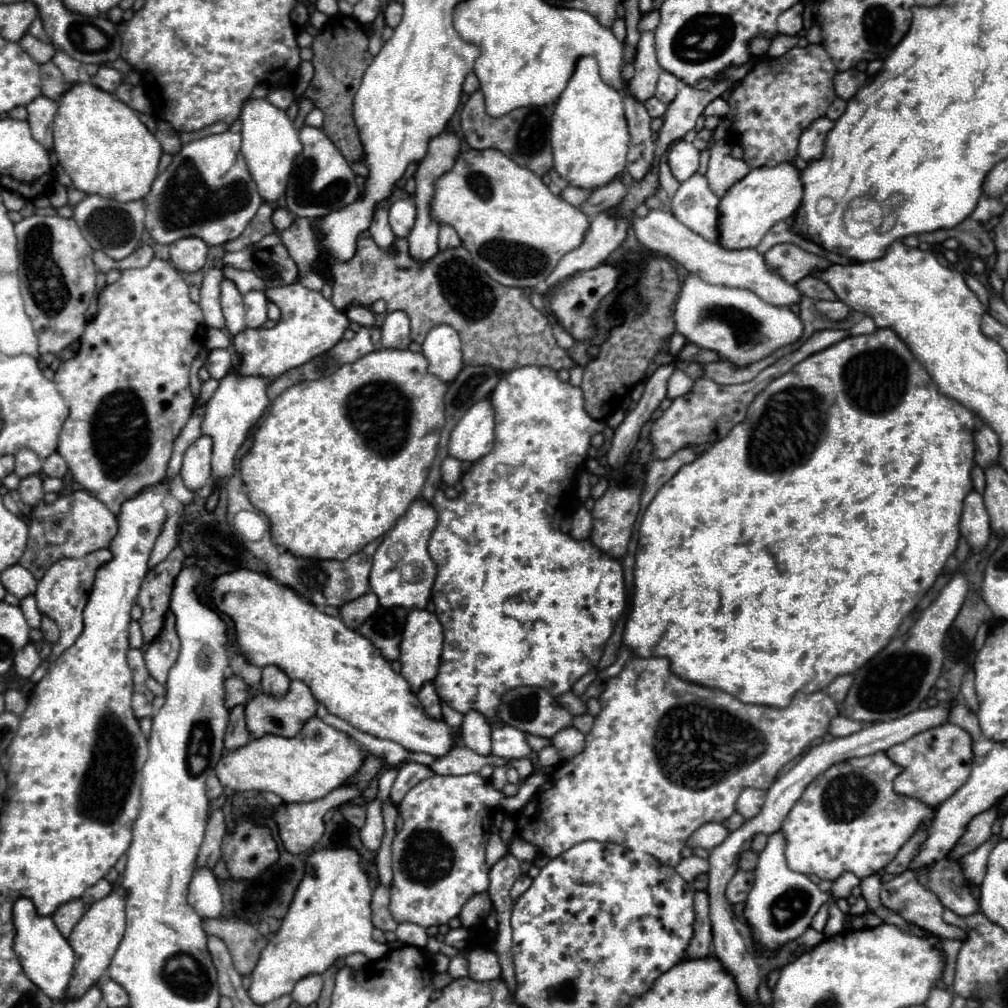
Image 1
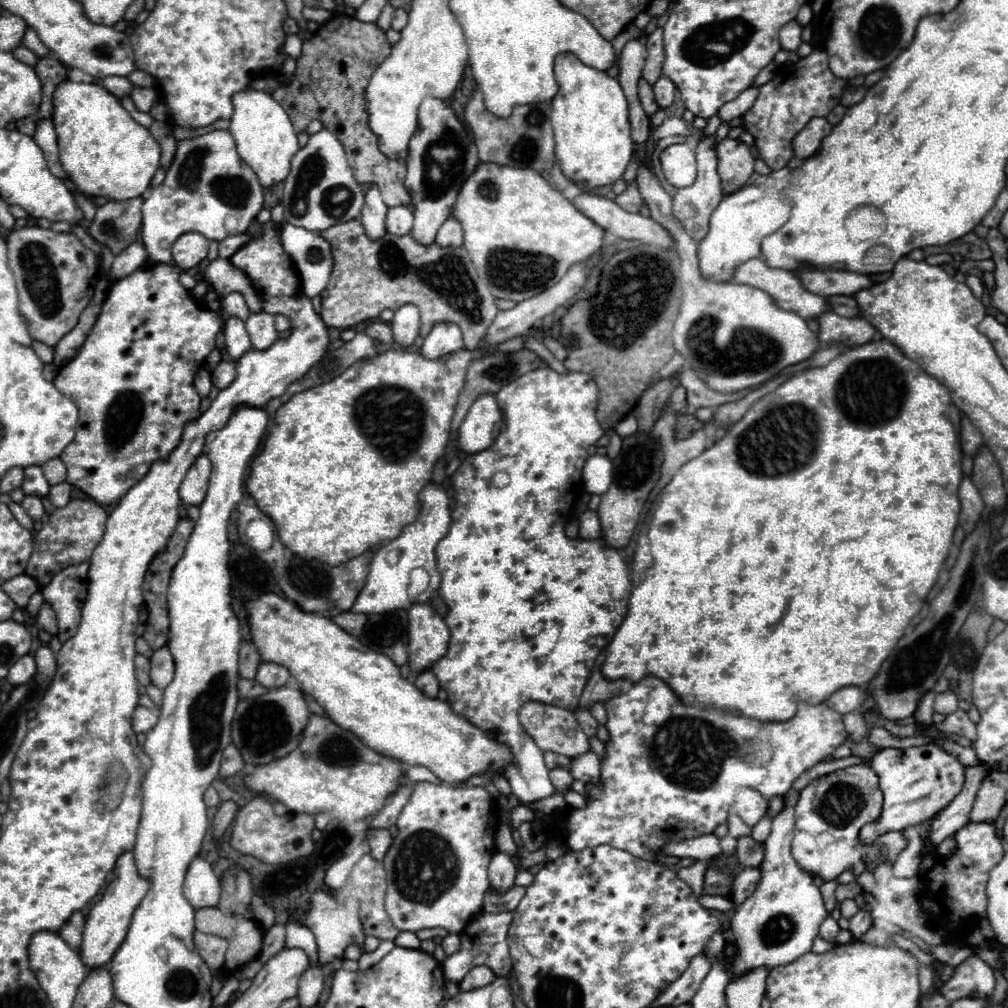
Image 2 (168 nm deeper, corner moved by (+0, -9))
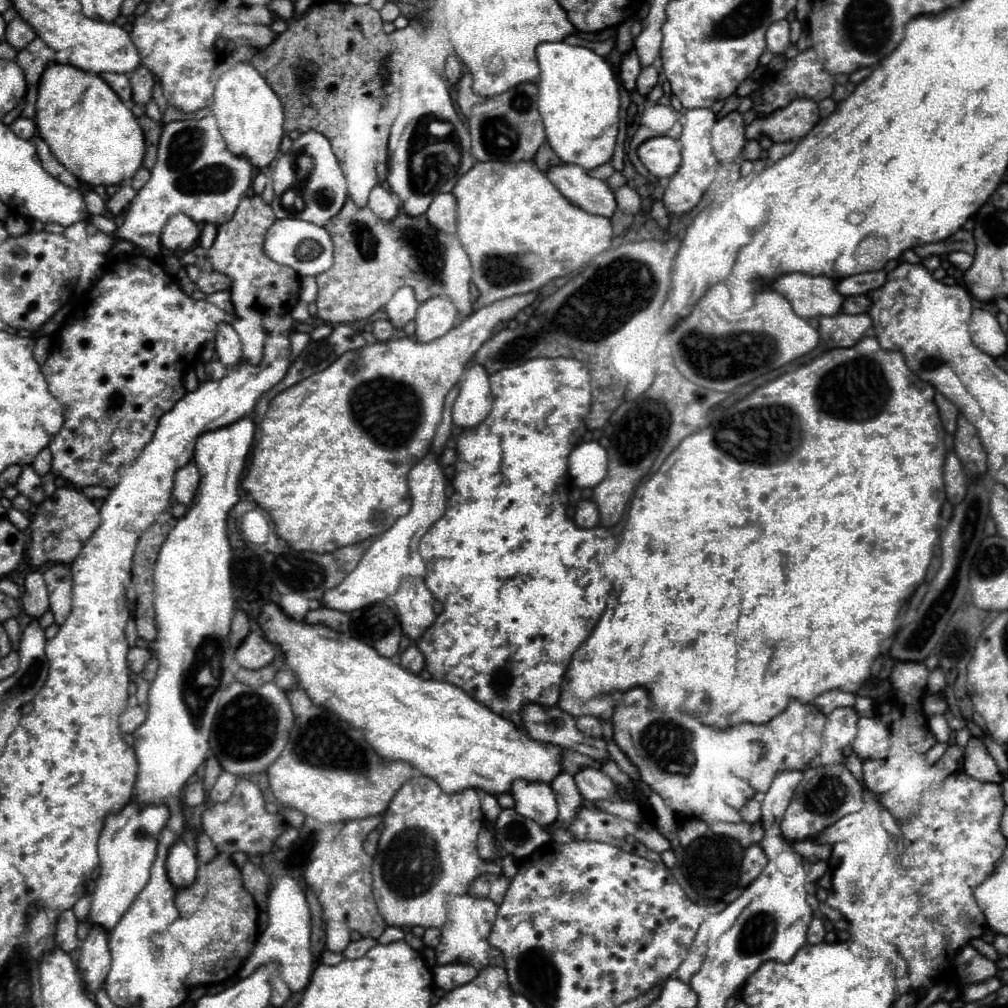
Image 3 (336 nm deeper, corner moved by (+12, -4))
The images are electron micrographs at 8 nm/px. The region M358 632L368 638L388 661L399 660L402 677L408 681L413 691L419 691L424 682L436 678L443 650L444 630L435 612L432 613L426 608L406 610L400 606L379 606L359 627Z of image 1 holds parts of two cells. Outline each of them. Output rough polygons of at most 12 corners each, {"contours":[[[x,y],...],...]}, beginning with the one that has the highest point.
{"contours":[[[382,607],[358,632],[388,661],[399,660],[409,610]],[[410,609],[400,642],[413,691],[436,678],[444,630],[435,612]]]}

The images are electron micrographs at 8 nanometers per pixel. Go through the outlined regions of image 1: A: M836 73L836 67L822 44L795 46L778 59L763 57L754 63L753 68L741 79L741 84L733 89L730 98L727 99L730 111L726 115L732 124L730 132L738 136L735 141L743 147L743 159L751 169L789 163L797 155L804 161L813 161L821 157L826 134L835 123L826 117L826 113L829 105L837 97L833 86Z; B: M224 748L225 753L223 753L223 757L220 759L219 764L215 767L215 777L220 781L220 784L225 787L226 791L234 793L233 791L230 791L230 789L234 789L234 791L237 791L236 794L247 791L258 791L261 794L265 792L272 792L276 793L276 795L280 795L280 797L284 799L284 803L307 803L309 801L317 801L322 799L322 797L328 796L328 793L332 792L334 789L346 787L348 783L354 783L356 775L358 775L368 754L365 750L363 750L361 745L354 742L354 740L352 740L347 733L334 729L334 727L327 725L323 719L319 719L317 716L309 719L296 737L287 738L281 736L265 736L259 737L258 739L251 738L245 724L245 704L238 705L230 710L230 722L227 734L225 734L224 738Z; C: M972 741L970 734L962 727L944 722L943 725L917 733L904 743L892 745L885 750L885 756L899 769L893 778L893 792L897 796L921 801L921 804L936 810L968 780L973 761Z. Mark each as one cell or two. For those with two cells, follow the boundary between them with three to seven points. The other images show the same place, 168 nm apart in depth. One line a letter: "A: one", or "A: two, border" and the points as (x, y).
A: two, border (825, 116), (817, 117), (800, 134), (796, 149), (797, 154)
B: two, border (251, 738), (242, 747), (234, 751), (225, 752)
C: one

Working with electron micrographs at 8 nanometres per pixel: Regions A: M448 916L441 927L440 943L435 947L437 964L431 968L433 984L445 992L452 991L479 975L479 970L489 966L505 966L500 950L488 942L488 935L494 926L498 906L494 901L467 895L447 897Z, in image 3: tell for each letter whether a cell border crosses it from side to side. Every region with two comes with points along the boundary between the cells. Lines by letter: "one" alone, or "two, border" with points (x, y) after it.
A: two, border (436, 964), (464, 962), (471, 964), (478, 970)

